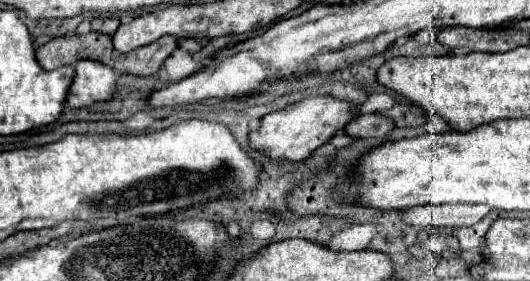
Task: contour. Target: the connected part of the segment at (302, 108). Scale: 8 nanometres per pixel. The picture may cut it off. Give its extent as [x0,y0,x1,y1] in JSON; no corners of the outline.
[250,96,358,162]

